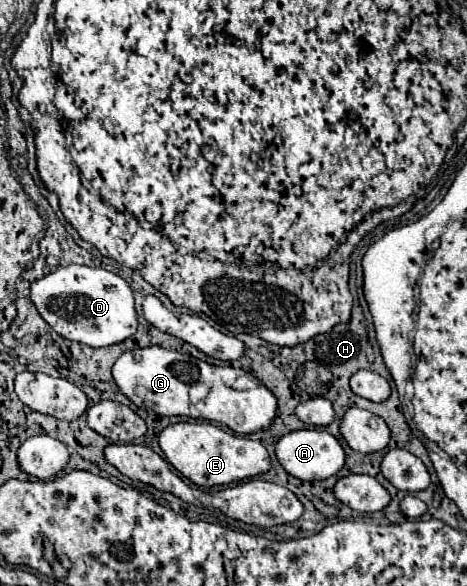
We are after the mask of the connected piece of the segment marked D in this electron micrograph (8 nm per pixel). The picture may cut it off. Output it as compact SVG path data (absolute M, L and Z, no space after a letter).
M66 266L36 280L30 290L40 316L64 338L92 348L112 346L137 332L138 317L133 291L118 274L104 268Z

